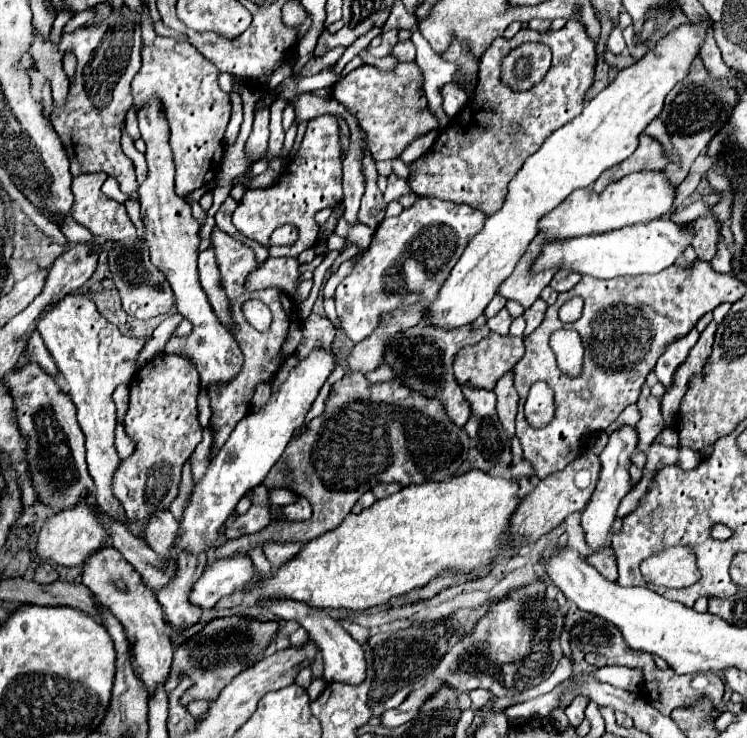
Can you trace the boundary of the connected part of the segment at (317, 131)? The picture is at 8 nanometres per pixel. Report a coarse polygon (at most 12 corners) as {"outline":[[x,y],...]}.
{"outline":[[333,115],[310,120],[286,172],[248,190],[234,226],[268,244],[298,228],[290,256],[318,242],[314,214],[342,202],[342,142]]}

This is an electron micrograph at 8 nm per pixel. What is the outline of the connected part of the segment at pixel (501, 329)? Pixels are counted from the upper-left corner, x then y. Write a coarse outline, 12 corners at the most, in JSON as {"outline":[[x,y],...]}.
{"outline":[[506,308],[486,322],[492,332],[508,334],[512,318]]}

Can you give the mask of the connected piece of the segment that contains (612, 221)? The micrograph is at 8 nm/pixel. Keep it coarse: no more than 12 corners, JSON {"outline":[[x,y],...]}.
{"outline":[[666,174],[574,190],[538,222],[544,240],[604,234],[670,212]]}

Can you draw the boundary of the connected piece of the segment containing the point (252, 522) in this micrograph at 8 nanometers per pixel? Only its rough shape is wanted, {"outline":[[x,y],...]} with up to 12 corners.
{"outline":[[250,506],[224,524],[226,540],[260,532],[270,522],[268,506]]}

